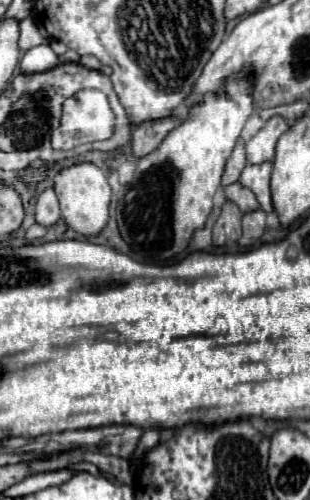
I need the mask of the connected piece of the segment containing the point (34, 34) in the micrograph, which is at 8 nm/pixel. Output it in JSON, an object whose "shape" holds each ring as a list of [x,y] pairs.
{"shape":[[[23,19],[19,23],[19,29],[21,29],[21,35],[19,35],[19,49],[27,51],[35,45],[43,45],[43,43],[49,43],[49,37],[47,37],[47,31],[41,27],[41,25],[35,25],[33,19]]]}

